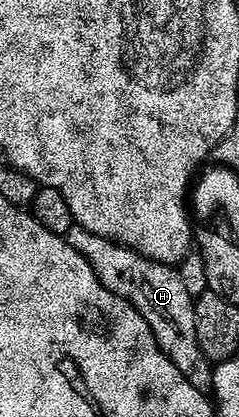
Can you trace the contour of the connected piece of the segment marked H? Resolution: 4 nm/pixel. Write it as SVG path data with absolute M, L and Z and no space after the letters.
M78 225L65 237L65 243L66 246L77 249L78 255L85 257L89 270L97 273L105 289L129 301L143 314L157 337L159 347L169 357L169 361L181 369L185 381L189 381L189 385L198 391L214 392L215 367L199 344L196 300L185 289L180 272L174 266L154 263L152 259L122 247L119 243L97 237L97 233L89 233L89 229Z

